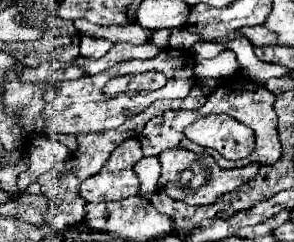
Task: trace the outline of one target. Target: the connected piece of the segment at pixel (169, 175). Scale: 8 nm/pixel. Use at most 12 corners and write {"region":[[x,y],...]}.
{"region":[[160,152],[158,190],[196,206],[216,202],[258,172],[224,170],[210,154]]}

